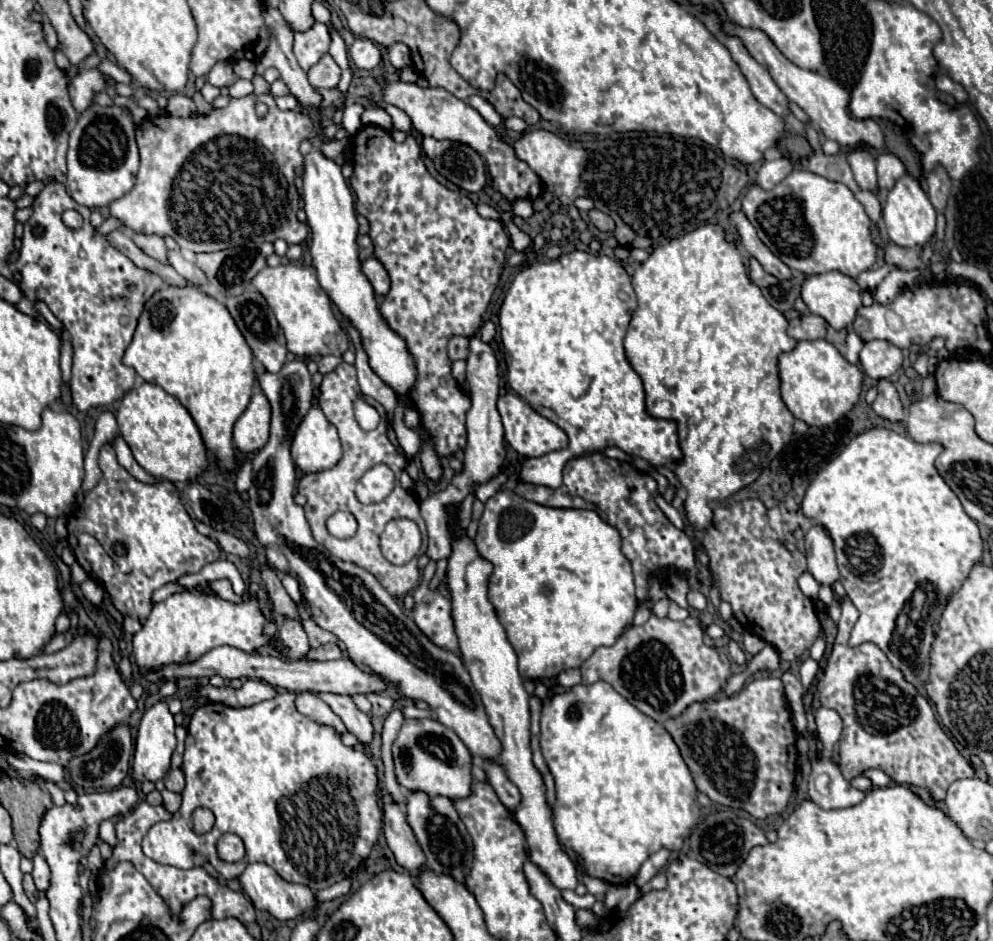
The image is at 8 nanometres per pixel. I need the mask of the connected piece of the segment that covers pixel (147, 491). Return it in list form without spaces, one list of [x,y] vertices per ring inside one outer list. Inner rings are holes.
[[[110,443],[102,445],[98,463],[102,469],[102,479],[86,495],[84,503],[68,517],[68,543],[78,563],[86,569],[88,577],[100,583],[112,597],[114,607],[122,615],[132,615],[144,621],[144,617],[148,617],[148,613],[152,611],[150,601],[152,591],[170,581],[176,581],[180,575],[198,573],[204,565],[216,561],[220,557],[220,545],[214,543],[210,537],[198,533],[194,519],[182,505],[180,495],[172,481],[164,479],[158,479],[156,483],[138,481],[118,463],[114,447]]]

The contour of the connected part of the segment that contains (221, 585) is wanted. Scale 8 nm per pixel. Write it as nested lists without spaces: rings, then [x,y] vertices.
[[[228,579],[208,581],[206,585],[208,585],[212,591],[216,591],[220,597],[228,599],[228,601],[234,601],[234,603],[240,603],[240,601],[242,601],[242,599],[240,599],[240,595],[236,595],[236,593],[232,591],[232,585],[230,585],[230,581],[228,581]]]

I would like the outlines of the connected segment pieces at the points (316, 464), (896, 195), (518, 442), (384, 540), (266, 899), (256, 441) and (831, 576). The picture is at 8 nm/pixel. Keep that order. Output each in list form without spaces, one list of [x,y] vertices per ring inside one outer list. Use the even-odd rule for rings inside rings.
[[[314,403],[304,421],[296,429],[292,441],[292,459],[304,473],[318,473],[332,469],[342,457],[336,427],[328,423],[322,409]]]
[[[906,173],[902,179],[896,181],[896,185],[890,189],[886,205],[882,209],[882,221],[884,221],[884,231],[886,231],[888,239],[902,247],[914,247],[918,243],[926,243],[934,235],[936,211],[918,179],[914,179],[912,175]]]
[[[502,395],[502,397],[498,397],[496,405],[498,405],[498,413],[502,417],[502,425],[504,425],[504,439],[522,457],[542,457],[550,451],[558,451],[568,445],[566,433],[556,423],[552,423],[546,417],[542,417],[540,413],[536,413],[522,397]]]
[[[408,519],[390,521],[380,537],[380,547],[390,563],[408,563],[420,549],[418,525]]]
[[[252,863],[244,869],[244,873],[238,875],[238,881],[242,885],[244,895],[248,895],[254,903],[254,907],[268,911],[270,915],[274,915],[280,921],[288,921],[288,919],[296,919],[298,915],[302,915],[304,911],[310,911],[318,905],[318,901],[314,899],[314,893],[310,891],[310,887],[306,885],[298,885],[298,883],[288,883],[284,881],[272,867],[268,867],[266,863]]]
[[[254,393],[248,409],[234,425],[234,445],[244,453],[262,449],[268,441],[270,429],[270,403],[264,393]]]
[[[814,525],[806,533],[806,551],[808,571],[820,585],[832,585],[840,579],[834,555],[834,543],[822,525]]]

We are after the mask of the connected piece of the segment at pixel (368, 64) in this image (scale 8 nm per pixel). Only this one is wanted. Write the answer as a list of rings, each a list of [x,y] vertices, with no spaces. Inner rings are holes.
[[[362,37],[350,47],[350,57],[358,69],[374,69],[382,61],[382,51],[374,41]]]

